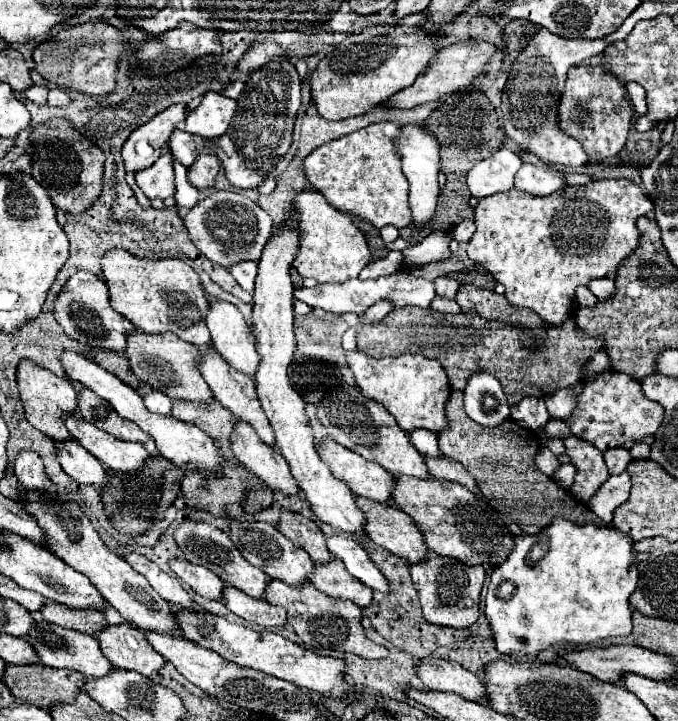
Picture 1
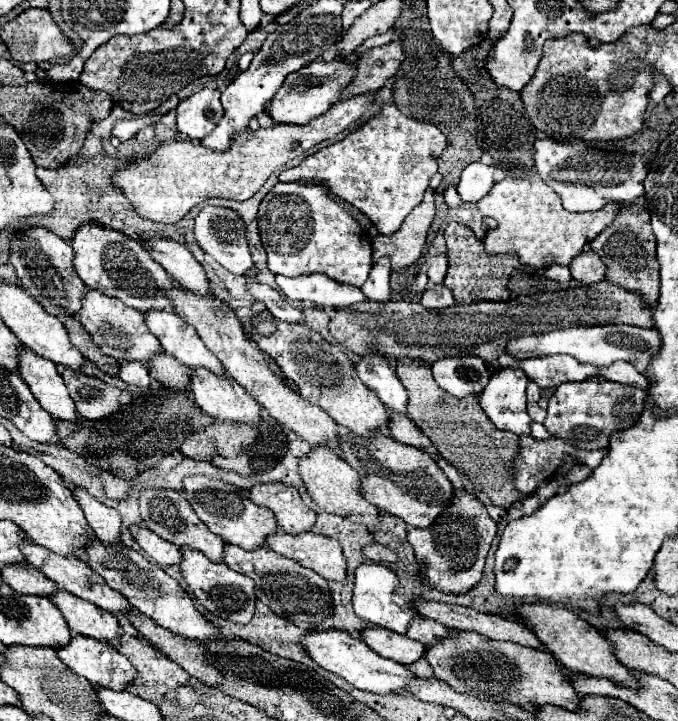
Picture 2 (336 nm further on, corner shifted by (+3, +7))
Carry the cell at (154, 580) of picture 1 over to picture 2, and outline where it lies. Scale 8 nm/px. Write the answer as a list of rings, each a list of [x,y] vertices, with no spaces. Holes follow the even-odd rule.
[[[72,488],[72,492],[74,492],[76,502],[84,510],[84,516],[86,516],[90,528],[94,530],[94,534],[98,536],[98,540],[104,544],[116,544],[116,542],[120,544],[122,542],[120,514],[114,508],[98,502],[94,496],[90,496],[82,488]]]

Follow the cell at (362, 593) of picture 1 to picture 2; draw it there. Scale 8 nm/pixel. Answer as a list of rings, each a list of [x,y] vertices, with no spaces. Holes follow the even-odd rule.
[[[278,530],[272,534],[266,542],[274,552],[296,560],[304,568],[314,570],[326,580],[346,580],[346,560],[342,554],[342,548],[336,540],[314,534],[314,532],[304,532],[298,536],[286,534]]]

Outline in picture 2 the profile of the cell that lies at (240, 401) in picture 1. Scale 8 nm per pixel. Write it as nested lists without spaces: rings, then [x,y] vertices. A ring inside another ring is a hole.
[[[154,310],[144,316],[150,332],[160,340],[168,356],[174,356],[188,368],[208,368],[216,376],[226,374],[220,360],[200,340],[196,328],[184,324],[184,320],[176,316],[176,312]]]

